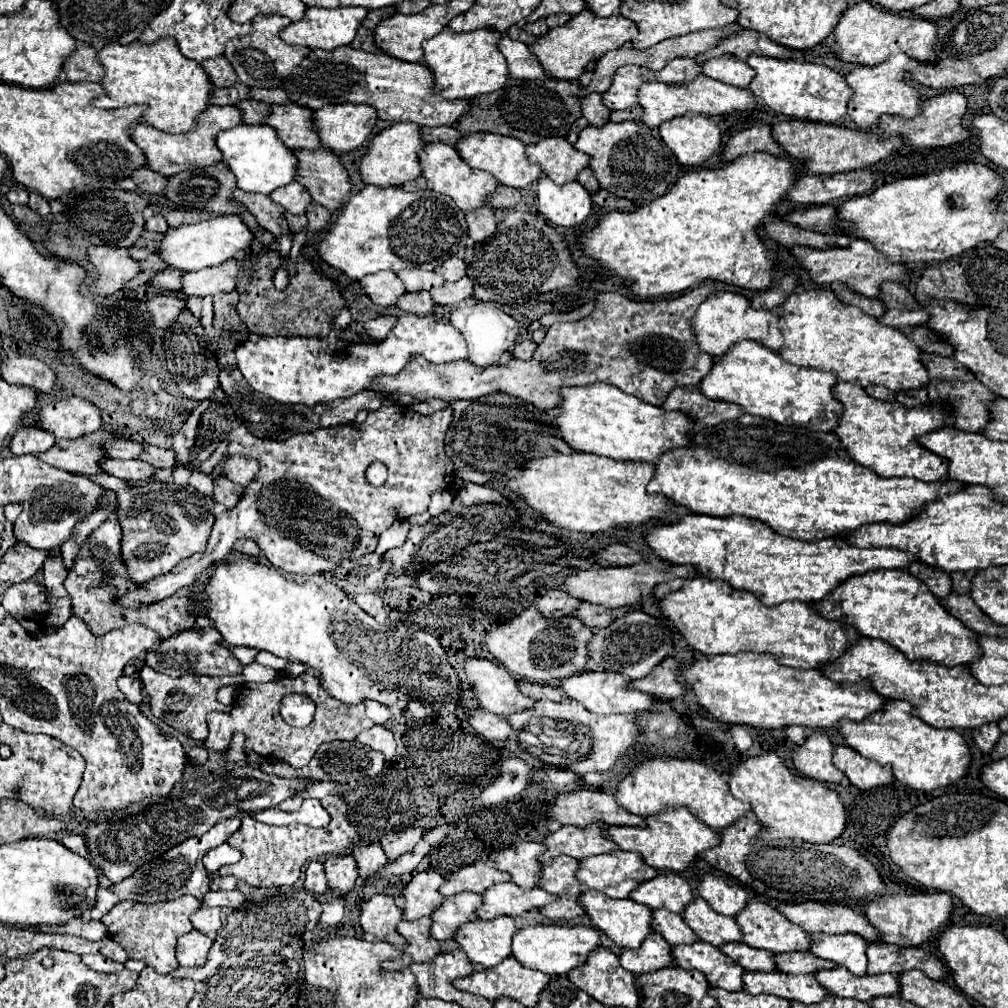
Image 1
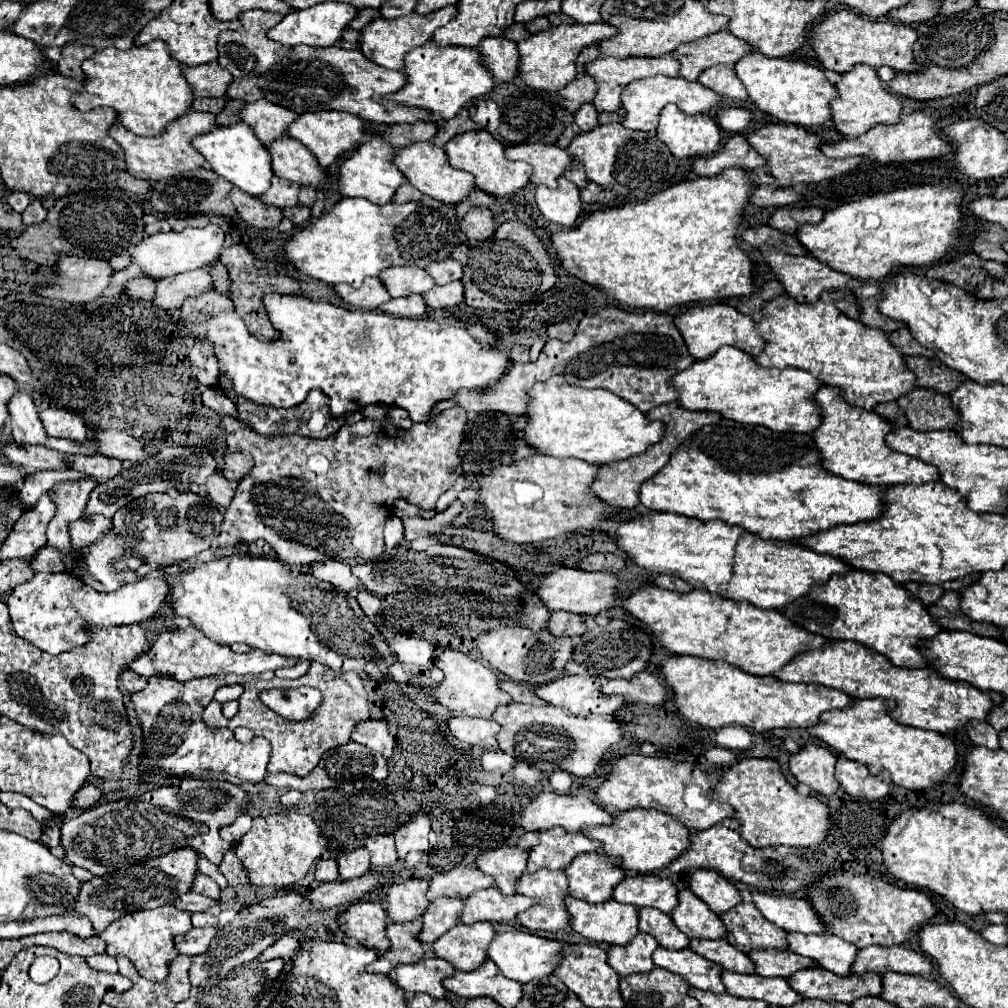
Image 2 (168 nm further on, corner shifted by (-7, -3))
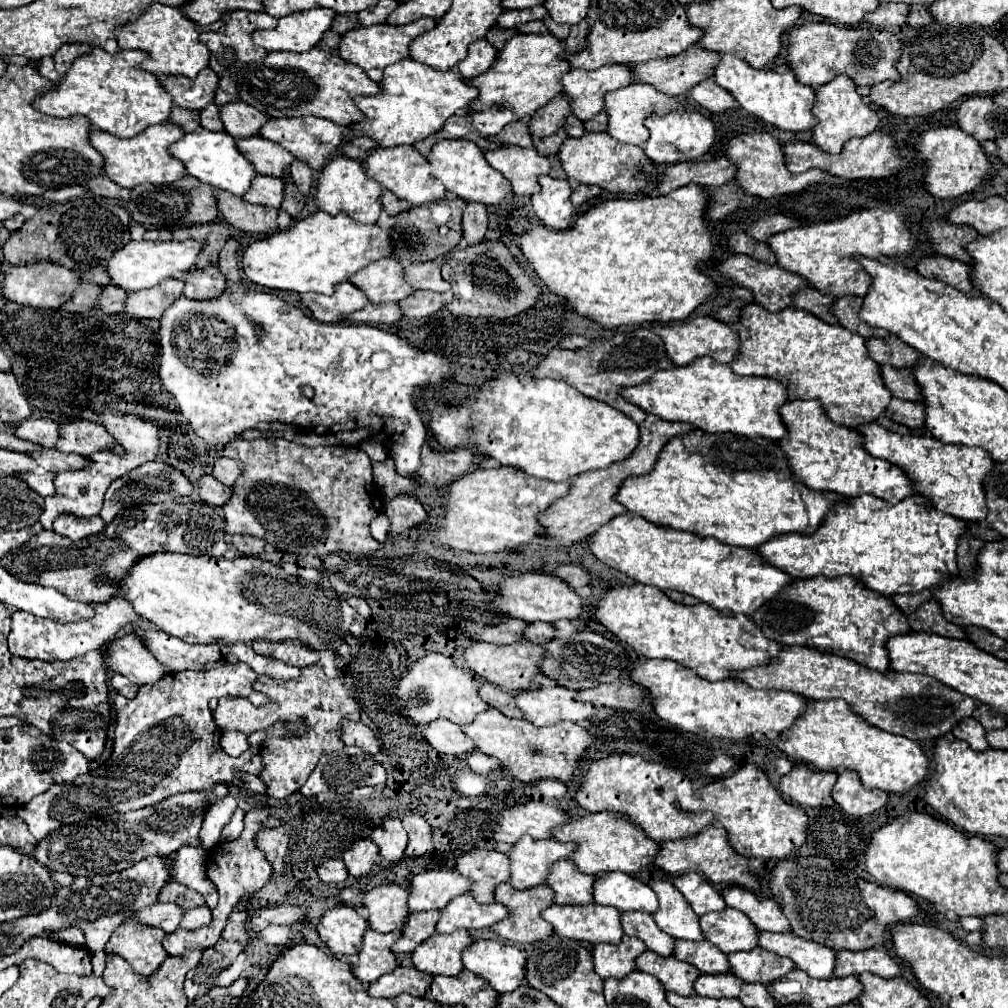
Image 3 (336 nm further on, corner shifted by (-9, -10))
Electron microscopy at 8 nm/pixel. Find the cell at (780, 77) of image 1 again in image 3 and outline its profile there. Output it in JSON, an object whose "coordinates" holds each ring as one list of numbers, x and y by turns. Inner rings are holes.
{"coordinates":[[724,54,720,64,714,68,712,76,714,76,714,82,720,88,728,90,748,114,754,114,756,118,762,118,764,122,780,130,800,132,800,130,810,130,812,126,818,124,818,118,814,118,810,112,816,92,810,86,796,82,796,76,790,72,774,72,768,68,754,70,740,58,732,54]]}

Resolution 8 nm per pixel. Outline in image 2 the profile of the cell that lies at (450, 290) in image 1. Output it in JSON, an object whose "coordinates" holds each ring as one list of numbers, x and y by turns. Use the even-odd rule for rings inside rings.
{"coordinates":[[460,281,456,283,448,283,442,287,432,287,426,295,426,305,432,309,438,307,452,307,452,305,460,305,464,301,464,287]]}

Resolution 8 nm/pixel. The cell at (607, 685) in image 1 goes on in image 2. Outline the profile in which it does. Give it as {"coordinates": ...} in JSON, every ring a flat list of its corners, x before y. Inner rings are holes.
{"coordinates":[[566,675,550,681,548,685,538,687,536,695,556,707,568,709,574,715,614,715,626,705,624,697,604,695,600,681,592,681,592,677,582,675]]}

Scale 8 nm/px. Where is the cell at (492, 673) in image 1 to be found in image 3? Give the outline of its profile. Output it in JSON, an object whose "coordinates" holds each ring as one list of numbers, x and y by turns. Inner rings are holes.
{"coordinates":[[426,654,416,664,412,664,402,678,398,680,398,686,394,688,394,710,406,718,410,718,414,724,428,724,436,718,446,718,454,724,470,724,476,714,488,710,488,704,482,702,478,696,480,682,466,674,464,670,456,668,452,658,446,658,442,654]]}

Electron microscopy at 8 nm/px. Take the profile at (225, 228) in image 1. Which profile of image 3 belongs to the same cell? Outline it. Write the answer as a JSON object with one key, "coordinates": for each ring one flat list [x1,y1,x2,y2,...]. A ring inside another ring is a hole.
{"coordinates":[[140,240,140,242,128,242,122,250,116,250,110,262,106,262,106,272,110,276,110,284,134,292,142,288,152,288,158,282,182,276,184,272,190,272,196,268,196,258,200,254,200,246,196,240,184,240,184,242,152,242,152,240]]}

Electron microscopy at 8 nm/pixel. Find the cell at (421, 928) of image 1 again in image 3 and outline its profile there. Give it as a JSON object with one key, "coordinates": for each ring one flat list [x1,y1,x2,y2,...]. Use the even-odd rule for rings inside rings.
{"coordinates":[[366,930,362,936,362,950,358,950,358,964,352,964,352,972,360,982,374,982,382,974,392,972,398,962,390,952,390,946,400,938,400,930,380,934,374,930]]}

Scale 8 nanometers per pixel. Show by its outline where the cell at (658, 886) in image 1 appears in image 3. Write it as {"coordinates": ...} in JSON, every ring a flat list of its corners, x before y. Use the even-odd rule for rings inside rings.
{"coordinates":[[612,872,612,874,598,874,594,880,592,890,594,902,612,906,620,912,638,910,654,914,658,910,658,898,644,882,638,882,630,874]]}

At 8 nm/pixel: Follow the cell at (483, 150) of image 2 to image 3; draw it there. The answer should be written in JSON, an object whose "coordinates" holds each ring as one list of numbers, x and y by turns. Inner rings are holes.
{"coordinates":[[440,140,432,146,426,160,430,164,430,174,438,178,448,192,456,194,466,202,498,204,504,196,512,192,510,182,486,162,482,150,470,140]]}

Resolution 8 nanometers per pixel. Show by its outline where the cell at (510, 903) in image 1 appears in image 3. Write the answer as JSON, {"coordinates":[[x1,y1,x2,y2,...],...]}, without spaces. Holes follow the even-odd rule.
{"coordinates":[[462,894,440,910,436,932,450,934,458,928,488,928,504,918,508,918,508,910,502,904,478,904,470,894]]}

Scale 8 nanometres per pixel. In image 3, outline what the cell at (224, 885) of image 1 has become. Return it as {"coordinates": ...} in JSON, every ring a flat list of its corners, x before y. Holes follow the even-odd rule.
{"coordinates":[[170,880,166,886,162,886,160,894,158,894,158,902,174,902,178,906,182,906,182,910,192,910,198,908,200,904,204,904,202,896,174,880]]}

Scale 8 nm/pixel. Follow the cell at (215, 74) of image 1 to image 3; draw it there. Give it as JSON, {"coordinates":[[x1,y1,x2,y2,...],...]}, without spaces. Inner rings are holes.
{"coordinates":[[210,68,200,70,194,80,174,74,160,76,158,80,172,96,172,102,186,110,202,110,214,100,214,90,218,88,218,76]]}

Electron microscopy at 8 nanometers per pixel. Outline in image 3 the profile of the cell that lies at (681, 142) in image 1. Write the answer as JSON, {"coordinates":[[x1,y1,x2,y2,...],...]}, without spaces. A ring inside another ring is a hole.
{"coordinates":[[672,110,664,116,652,114,646,118,644,124,650,130,650,138,644,144,644,152,652,162,658,162,658,164,676,164,676,162,684,162,684,160,698,160,714,144,716,128,714,128,712,120,702,116,700,112]]}

